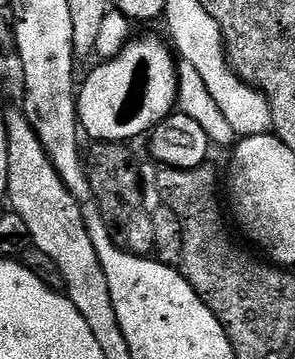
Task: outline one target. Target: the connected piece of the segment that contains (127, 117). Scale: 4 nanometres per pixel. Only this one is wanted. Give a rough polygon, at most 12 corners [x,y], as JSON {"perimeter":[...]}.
{"perimeter":[[164,38],[126,43],[77,93],[90,140],[128,144],[178,106]]}

